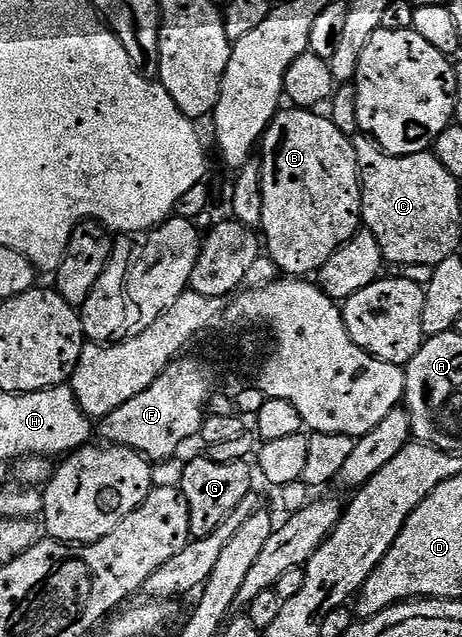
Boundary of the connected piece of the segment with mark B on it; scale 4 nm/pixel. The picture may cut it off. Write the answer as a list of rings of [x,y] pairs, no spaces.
[[[287,109],[279,110],[274,116],[274,120],[270,122],[269,129],[262,136],[260,144],[260,162],[262,164],[262,184],[264,185],[264,221],[260,228],[261,234],[264,236],[264,247],[268,250],[268,257],[277,265],[279,272],[286,277],[310,277],[313,276],[324,265],[324,261],[328,261],[328,257],[332,257],[332,253],[336,253],[336,249],[340,245],[347,243],[354,234],[360,229],[362,223],[362,185],[358,174],[358,158],[354,152],[354,145],[351,136],[340,133],[340,129],[336,129],[336,125],[325,114],[319,113],[314,109]]]

